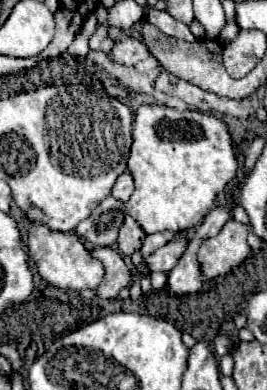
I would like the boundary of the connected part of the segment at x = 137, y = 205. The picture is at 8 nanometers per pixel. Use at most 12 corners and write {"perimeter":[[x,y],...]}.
{"perimeter":[[140,106],[130,216],[198,226],[238,164],[212,114]]}

